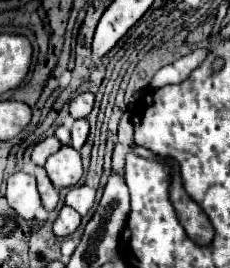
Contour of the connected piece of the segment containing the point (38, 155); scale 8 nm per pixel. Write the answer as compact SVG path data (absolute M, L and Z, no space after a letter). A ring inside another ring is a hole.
M56 137L42 139L42 141L34 147L34 151L32 151L32 161L42 167L42 165L46 163L46 159L48 159L52 153L56 153L60 147L62 147L62 143L60 143Z

